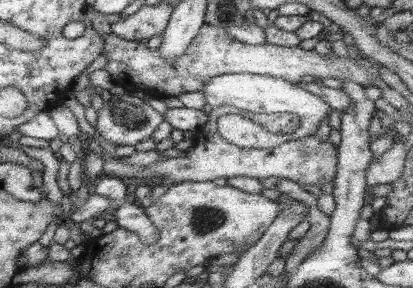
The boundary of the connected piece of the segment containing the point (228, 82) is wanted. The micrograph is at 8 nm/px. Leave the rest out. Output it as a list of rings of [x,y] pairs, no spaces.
[[[222,74],[216,78],[210,78],[210,82],[204,86],[204,100],[210,106],[234,106],[238,110],[248,110],[254,114],[296,114],[298,116],[298,130],[294,130],[292,134],[284,134],[280,138],[284,138],[282,142],[258,142],[256,138],[252,142],[234,142],[234,146],[240,148],[260,148],[260,150],[272,150],[284,142],[294,142],[300,138],[308,138],[314,136],[316,128],[324,122],[324,118],[330,114],[330,106],[318,98],[316,94],[304,90],[302,86],[294,84],[294,82],[286,82],[282,78],[270,78],[270,76],[260,76],[260,74]]]

